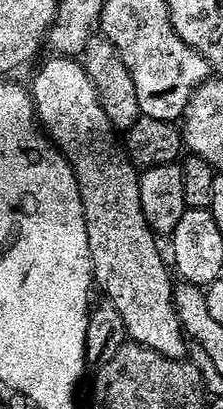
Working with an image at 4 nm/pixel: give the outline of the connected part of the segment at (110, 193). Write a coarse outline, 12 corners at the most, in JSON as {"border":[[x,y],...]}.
{"border":[[47,57],[33,112],[68,159],[96,288],[128,340],[184,358],[138,170],[80,60]]}

